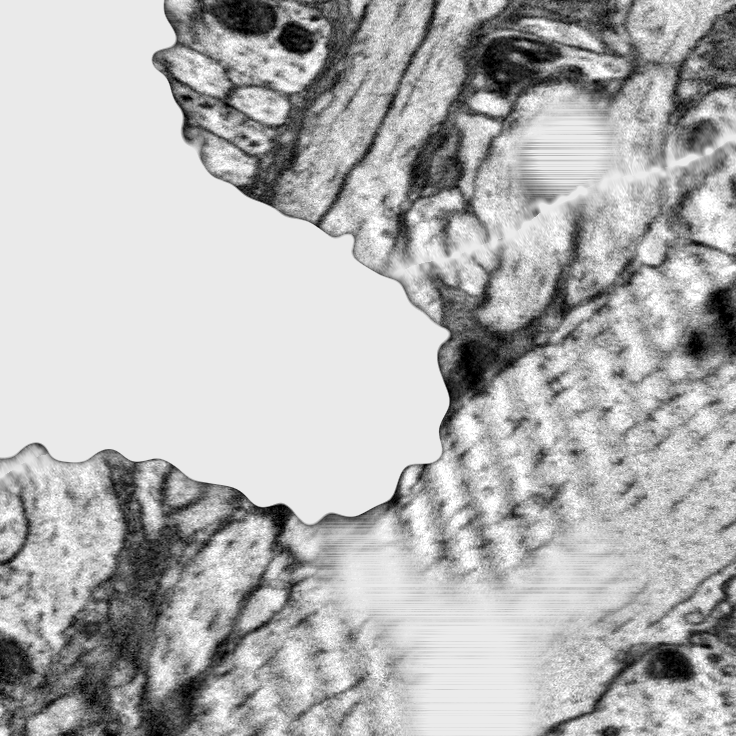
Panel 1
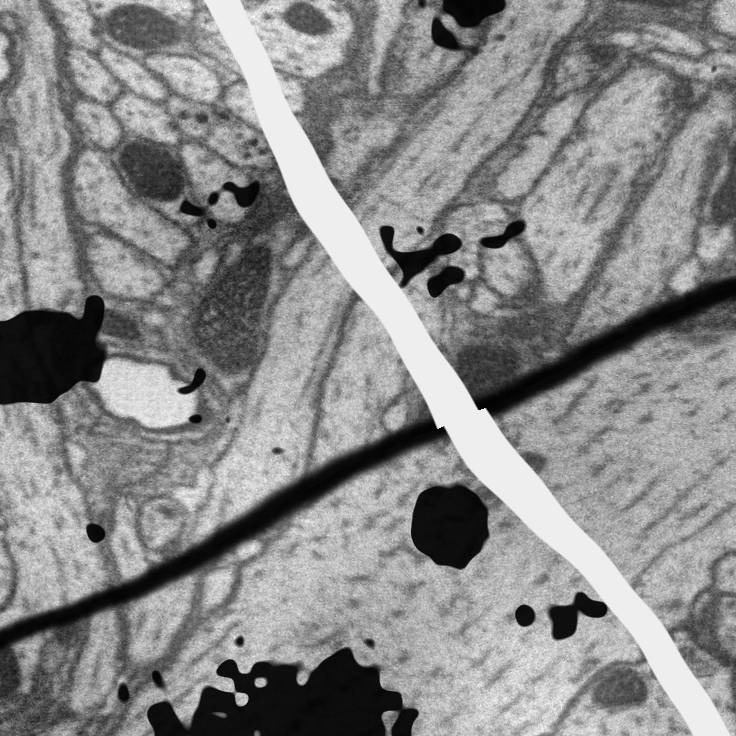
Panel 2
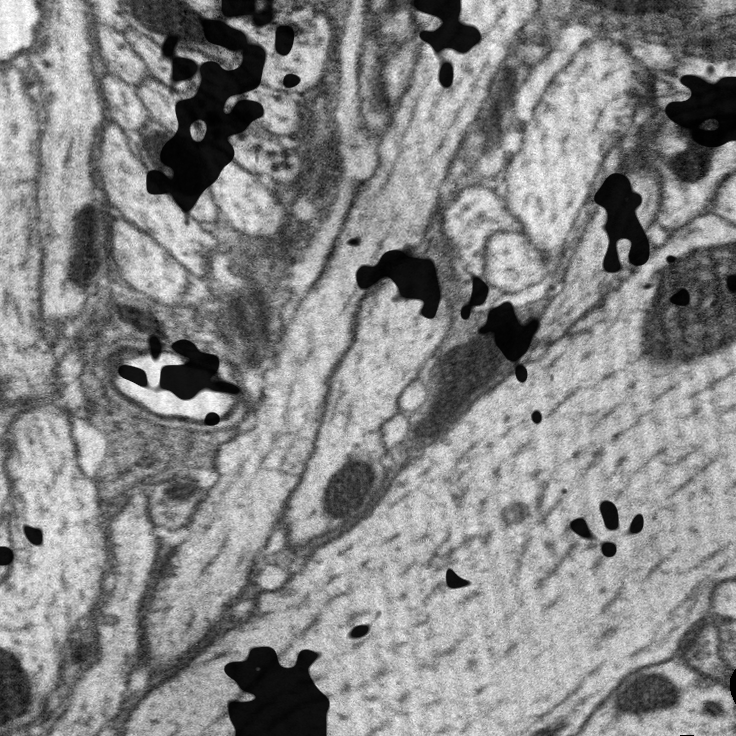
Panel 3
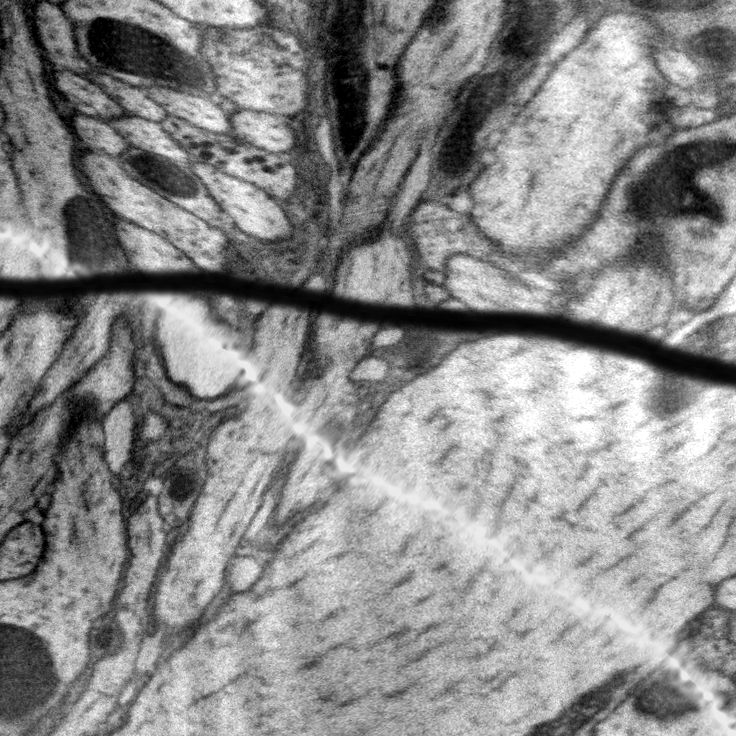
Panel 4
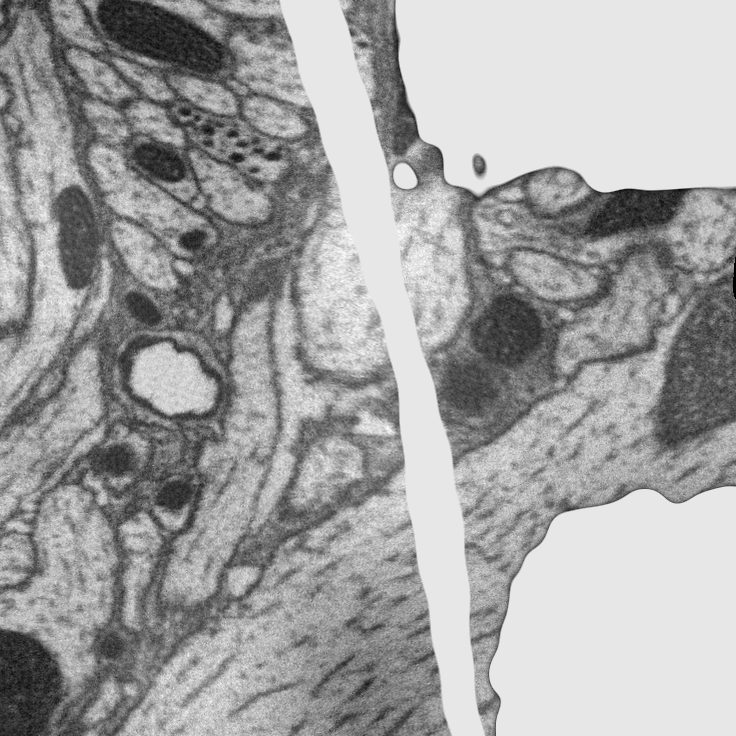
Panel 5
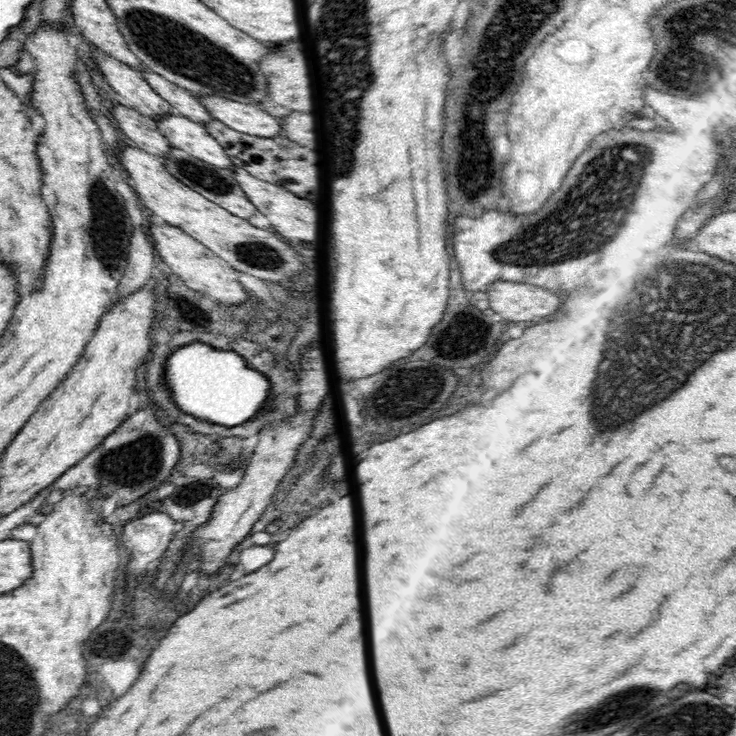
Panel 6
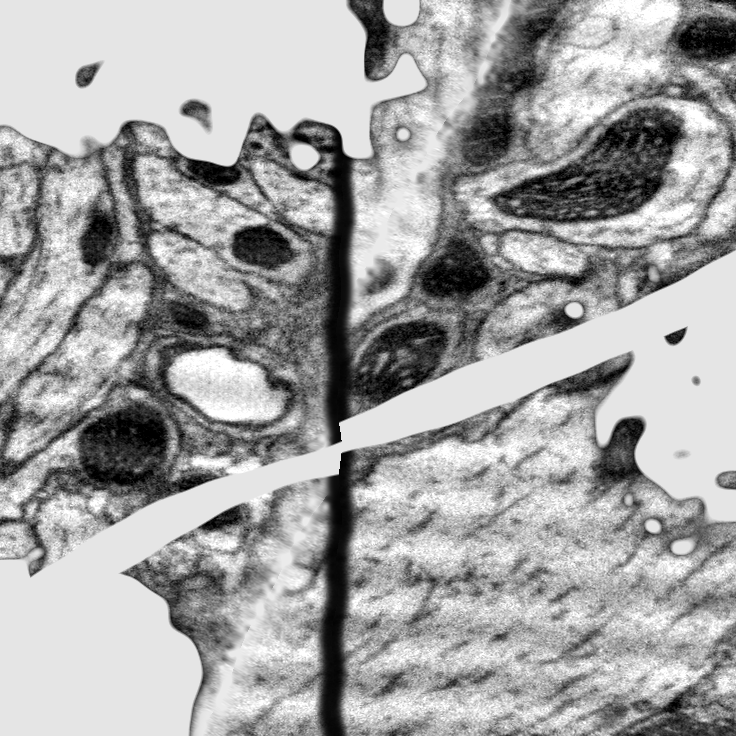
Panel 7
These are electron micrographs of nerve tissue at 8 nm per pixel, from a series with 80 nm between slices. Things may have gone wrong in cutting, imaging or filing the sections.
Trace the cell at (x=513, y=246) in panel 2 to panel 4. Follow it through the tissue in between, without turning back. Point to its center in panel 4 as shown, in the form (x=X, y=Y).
(x=493, y=294)

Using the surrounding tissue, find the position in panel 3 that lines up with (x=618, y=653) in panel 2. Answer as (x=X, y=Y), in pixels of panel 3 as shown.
(x=643, y=653)

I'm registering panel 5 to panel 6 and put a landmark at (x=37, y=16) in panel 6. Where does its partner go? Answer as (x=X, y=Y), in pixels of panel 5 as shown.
(x=17, y=22)

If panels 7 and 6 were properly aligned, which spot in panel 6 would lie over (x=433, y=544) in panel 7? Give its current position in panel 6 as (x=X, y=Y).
(x=403, y=538)

